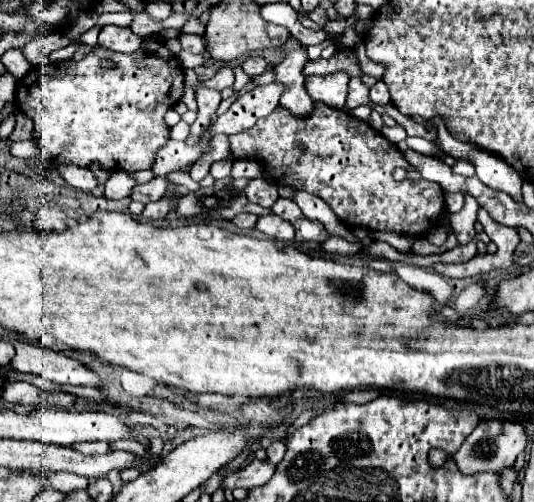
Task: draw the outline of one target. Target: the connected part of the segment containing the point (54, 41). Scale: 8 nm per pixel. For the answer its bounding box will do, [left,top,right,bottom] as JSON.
[23,32,73,66]

